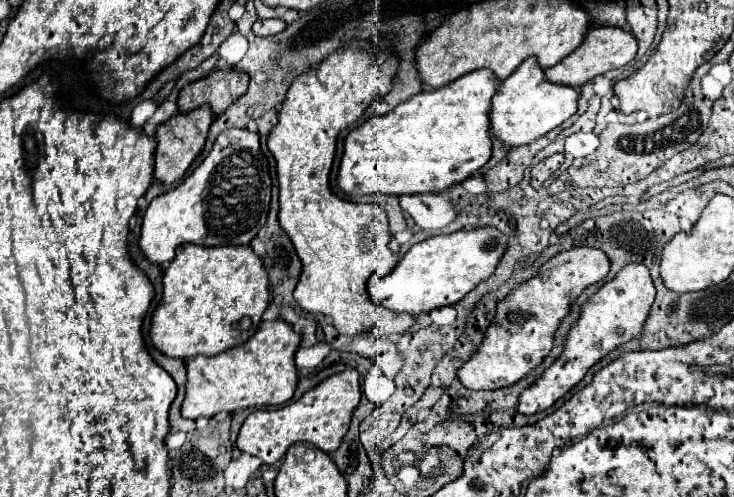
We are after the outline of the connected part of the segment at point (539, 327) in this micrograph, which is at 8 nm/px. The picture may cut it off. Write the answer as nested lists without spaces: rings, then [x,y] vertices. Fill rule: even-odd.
[[[578,246],[552,256],[538,268],[534,278],[518,284],[496,304],[496,316],[486,328],[484,340],[470,360],[458,368],[458,380],[470,390],[496,390],[516,384],[552,350],[554,332],[568,314],[570,302],[574,302],[586,286],[600,282],[608,270],[610,260],[598,248]]]

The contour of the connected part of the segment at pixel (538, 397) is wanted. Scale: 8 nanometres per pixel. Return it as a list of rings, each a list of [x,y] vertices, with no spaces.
[[[626,264],[614,280],[606,282],[596,294],[588,298],[588,302],[582,304],[578,322],[566,334],[562,354],[550,368],[546,368],[546,372],[534,384],[530,384],[520,394],[518,412],[536,414],[548,410],[558,398],[566,396],[600,358],[604,358],[616,346],[640,336],[654,296],[656,288],[652,284],[648,268],[644,264]]]

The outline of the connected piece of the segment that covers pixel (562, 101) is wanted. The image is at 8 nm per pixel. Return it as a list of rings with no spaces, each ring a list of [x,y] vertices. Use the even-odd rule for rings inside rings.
[[[532,58],[524,60],[498,88],[500,90],[492,96],[492,112],[488,118],[492,136],[496,136],[506,148],[538,140],[552,128],[566,122],[578,108],[578,90],[544,80],[544,70],[540,70]]]

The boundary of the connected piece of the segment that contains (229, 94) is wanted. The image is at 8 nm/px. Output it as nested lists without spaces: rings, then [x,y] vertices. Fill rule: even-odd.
[[[214,70],[208,76],[190,82],[178,94],[178,110],[190,112],[208,104],[218,116],[228,106],[232,106],[248,88],[248,74],[236,70]]]

